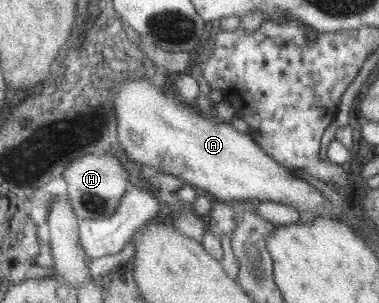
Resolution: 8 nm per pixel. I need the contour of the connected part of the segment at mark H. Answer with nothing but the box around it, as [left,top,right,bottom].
[64,154,131,220]

